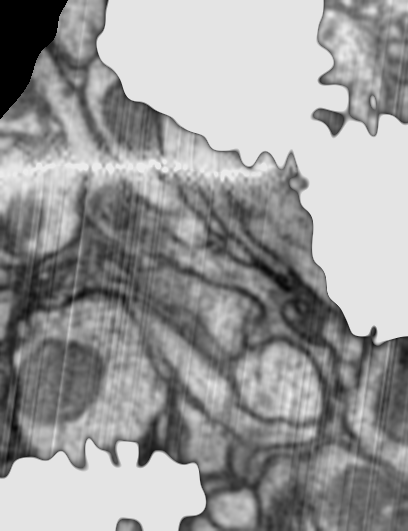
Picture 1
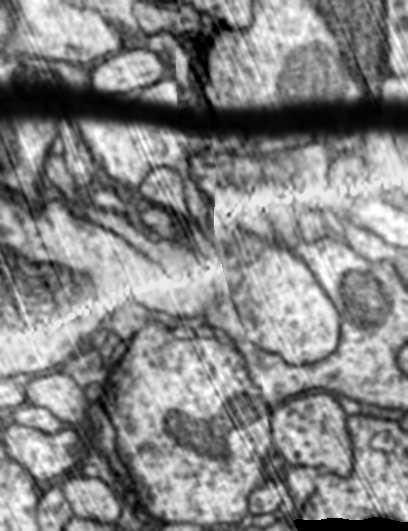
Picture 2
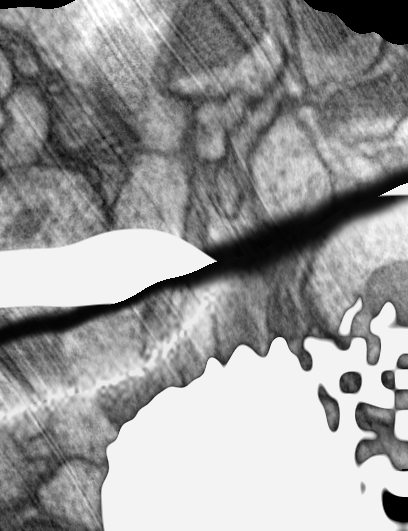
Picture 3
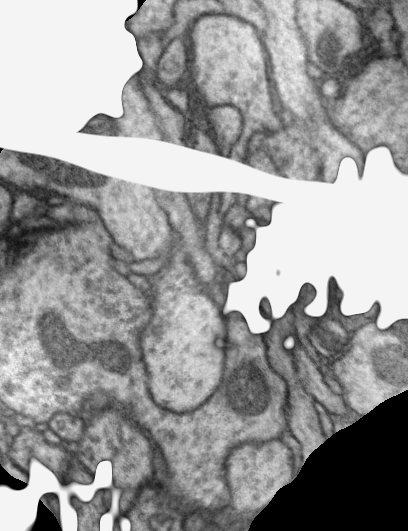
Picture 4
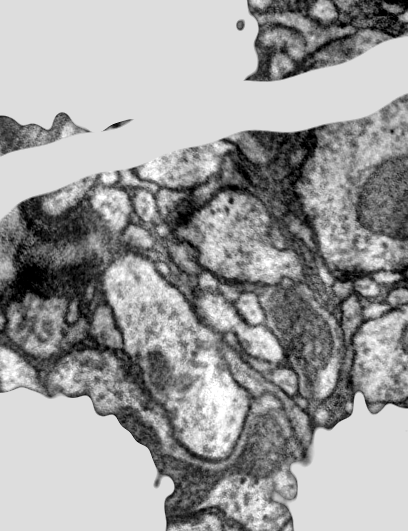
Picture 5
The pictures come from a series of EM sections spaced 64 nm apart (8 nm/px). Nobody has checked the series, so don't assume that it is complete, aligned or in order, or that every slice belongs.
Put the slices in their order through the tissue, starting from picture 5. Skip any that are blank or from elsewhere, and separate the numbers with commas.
5, 3, 1, 2, 4

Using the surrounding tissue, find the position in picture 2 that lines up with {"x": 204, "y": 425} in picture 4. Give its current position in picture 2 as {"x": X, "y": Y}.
{"x": 354, "y": 351}

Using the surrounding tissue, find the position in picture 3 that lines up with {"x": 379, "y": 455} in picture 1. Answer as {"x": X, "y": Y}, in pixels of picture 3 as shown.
{"x": 286, "y": 20}

